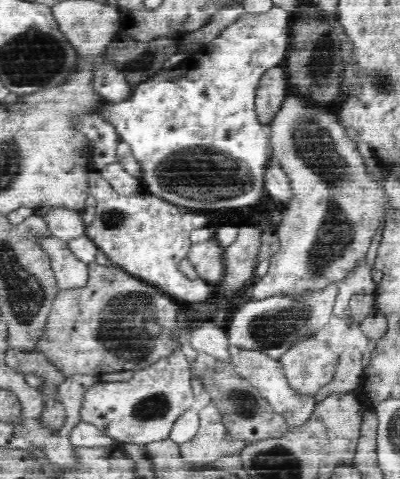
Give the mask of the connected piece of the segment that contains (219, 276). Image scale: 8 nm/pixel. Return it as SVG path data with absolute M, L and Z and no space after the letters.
M217 238L194 243L187 257L196 269L199 278L205 279L211 285L222 285L226 274L225 253Z

